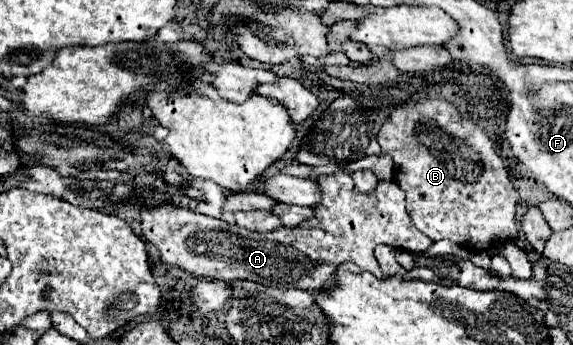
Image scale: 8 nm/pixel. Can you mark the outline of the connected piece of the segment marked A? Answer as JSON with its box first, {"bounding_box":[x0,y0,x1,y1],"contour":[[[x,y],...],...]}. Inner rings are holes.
{"bounding_box":[141,171,431,293],"contour":[[[335,171],[329,175],[321,175],[315,179],[321,189],[321,201],[313,207],[313,217],[309,221],[303,221],[301,225],[289,229],[289,227],[279,227],[269,233],[255,233],[247,229],[237,229],[237,225],[225,223],[215,217],[191,213],[189,209],[171,205],[171,203],[159,203],[155,207],[141,205],[141,229],[147,241],[151,241],[159,251],[161,259],[165,263],[177,265],[193,275],[203,275],[209,279],[247,279],[255,281],[259,285],[271,285],[279,289],[305,289],[309,293],[319,291],[333,279],[333,267],[337,263],[353,261],[361,269],[379,275],[381,279],[381,269],[379,263],[373,259],[373,249],[381,243],[391,245],[393,249],[413,249],[413,251],[425,251],[431,247],[431,239],[427,235],[421,235],[417,227],[413,227],[407,211],[405,211],[405,193],[395,181],[383,181],[379,183],[373,191],[361,193],[357,191],[351,175],[343,171]]]}

